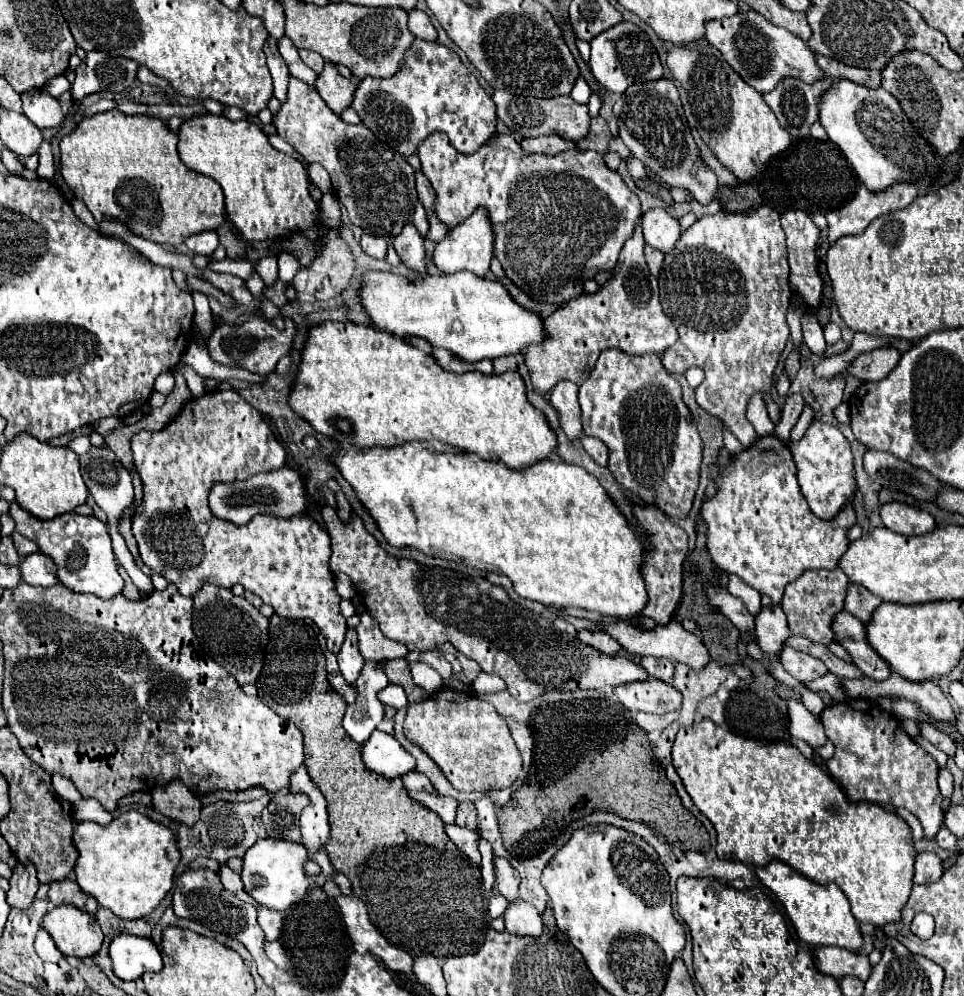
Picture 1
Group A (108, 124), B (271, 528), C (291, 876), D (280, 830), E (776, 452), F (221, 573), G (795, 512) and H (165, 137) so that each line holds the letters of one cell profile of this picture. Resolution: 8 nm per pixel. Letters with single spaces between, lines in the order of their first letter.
A H
B F
C
D
E G

